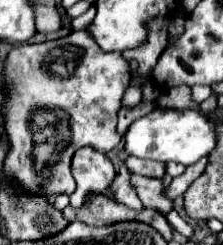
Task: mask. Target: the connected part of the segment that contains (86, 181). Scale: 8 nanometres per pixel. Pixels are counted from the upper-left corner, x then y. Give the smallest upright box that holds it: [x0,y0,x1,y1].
[70,147,115,202]

